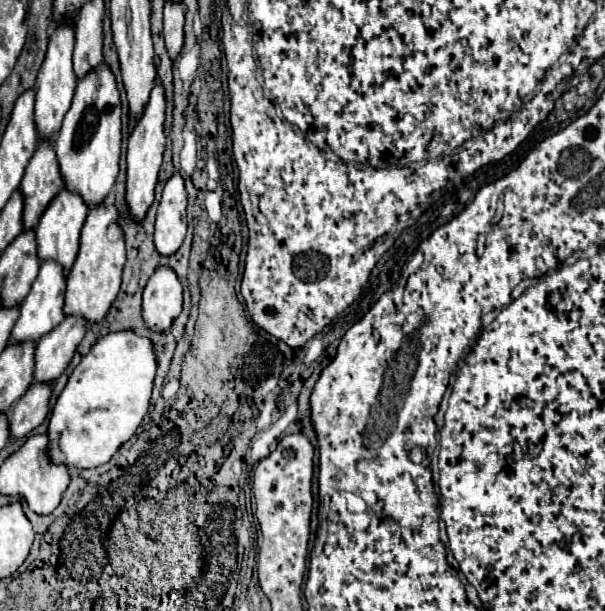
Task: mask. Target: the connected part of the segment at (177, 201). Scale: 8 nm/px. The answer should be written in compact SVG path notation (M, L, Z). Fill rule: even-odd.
M178 172L170 176L162 190L156 212L154 244L160 254L174 254L186 236L186 188Z

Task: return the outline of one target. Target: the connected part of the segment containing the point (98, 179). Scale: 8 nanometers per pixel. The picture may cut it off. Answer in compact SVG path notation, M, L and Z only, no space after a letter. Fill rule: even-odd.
M102 62L100 66L92 68L84 78L78 80L72 106L66 112L62 128L58 130L54 140L64 186L80 194L88 206L102 204L110 194L118 176L120 144L122 144L120 92L116 88L116 78L110 66Z

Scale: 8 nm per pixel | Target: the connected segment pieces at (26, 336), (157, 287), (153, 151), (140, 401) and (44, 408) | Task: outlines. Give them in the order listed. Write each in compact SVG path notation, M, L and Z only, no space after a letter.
M44 260L38 272L38 278L32 284L30 294L24 298L20 304L20 318L12 330L12 342L24 342L24 340L34 340L38 342L46 332L54 330L64 320L64 292L66 292L66 276L62 270L62 264L56 260Z
M158 266L144 288L144 320L148 328L166 332L182 312L182 286L170 266Z
M156 78L156 84L150 92L148 104L142 110L142 116L136 120L130 140L128 140L128 180L126 180L126 200L130 206L130 214L134 220L142 220L146 216L146 210L150 208L154 200L154 188L158 180L158 170L162 164L164 154L164 120L166 120L166 98L164 98L164 86L160 78Z
M134 330L110 332L94 342L68 378L48 426L48 452L54 464L94 468L106 464L142 424L152 394L158 360L152 342Z
M32 382L22 398L12 404L10 412L10 434L12 438L24 438L48 414L48 400L52 394L50 382Z

